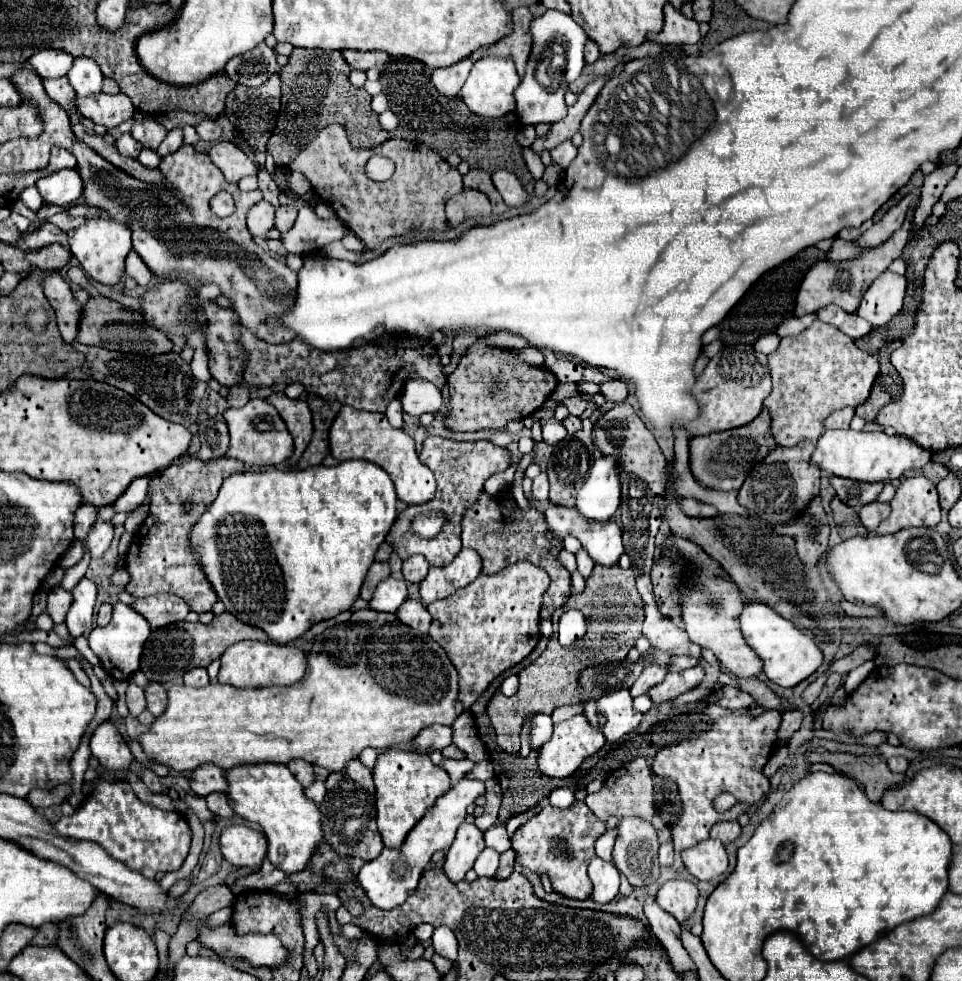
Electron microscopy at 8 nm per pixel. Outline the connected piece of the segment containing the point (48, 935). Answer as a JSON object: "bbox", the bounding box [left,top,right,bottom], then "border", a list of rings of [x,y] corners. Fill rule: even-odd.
{"bbox":[33,924,59,946],"border":[[[43,924],[39,928],[39,934],[33,938],[33,944],[35,946],[57,946],[57,934],[59,934],[57,924]]]}

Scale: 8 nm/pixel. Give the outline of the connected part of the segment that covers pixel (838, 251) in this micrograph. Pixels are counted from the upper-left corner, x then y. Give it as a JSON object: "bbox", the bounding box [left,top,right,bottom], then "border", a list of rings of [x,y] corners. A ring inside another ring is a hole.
{"bbox":[827,238,871,260],"border":[[[835,238],[833,248],[827,252],[827,260],[851,260],[851,258],[857,258],[865,250],[871,250],[871,248],[861,248],[861,246],[857,246],[857,242],[847,242],[847,240]]]}

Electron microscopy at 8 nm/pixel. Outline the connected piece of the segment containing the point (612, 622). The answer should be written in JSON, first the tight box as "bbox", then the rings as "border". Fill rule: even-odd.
{"bbox":[487,566,643,752],"border":[[[595,566],[591,576],[587,578],[585,590],[577,596],[571,596],[567,604],[557,608],[553,612],[553,622],[557,622],[559,616],[569,608],[577,608],[585,614],[587,634],[573,646],[561,646],[557,642],[557,634],[553,634],[543,654],[533,664],[521,670],[517,694],[509,698],[497,692],[487,706],[487,716],[497,732],[497,744],[505,752],[519,752],[519,730],[525,720],[533,718],[539,712],[551,714],[557,706],[569,700],[569,678],[577,678],[577,672],[591,662],[625,660],[629,650],[642,636],[643,600],[637,591],[635,576],[629,570],[621,570],[619,566],[613,568]],[[597,597],[602,597],[601,604],[597,604]]]}

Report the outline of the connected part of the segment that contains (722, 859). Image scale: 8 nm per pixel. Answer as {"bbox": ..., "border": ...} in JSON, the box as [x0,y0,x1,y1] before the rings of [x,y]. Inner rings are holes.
{"bbox":[681,840,727,880],"border":[[[705,840],[681,852],[685,868],[697,880],[715,880],[727,870],[727,854],[721,840]]]}

